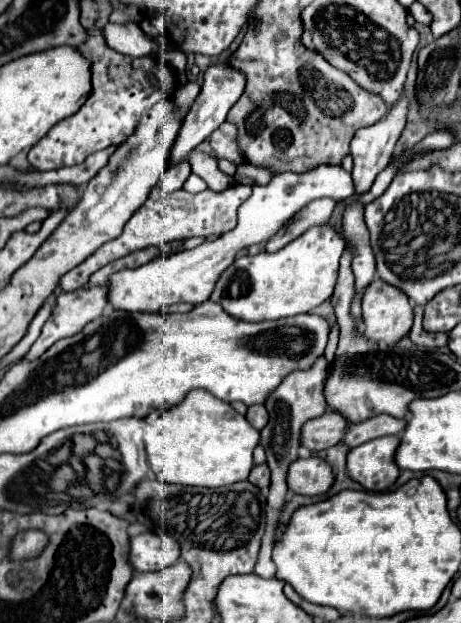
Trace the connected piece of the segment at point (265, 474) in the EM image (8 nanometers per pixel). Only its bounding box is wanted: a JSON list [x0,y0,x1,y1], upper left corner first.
[249,465,269,489]

